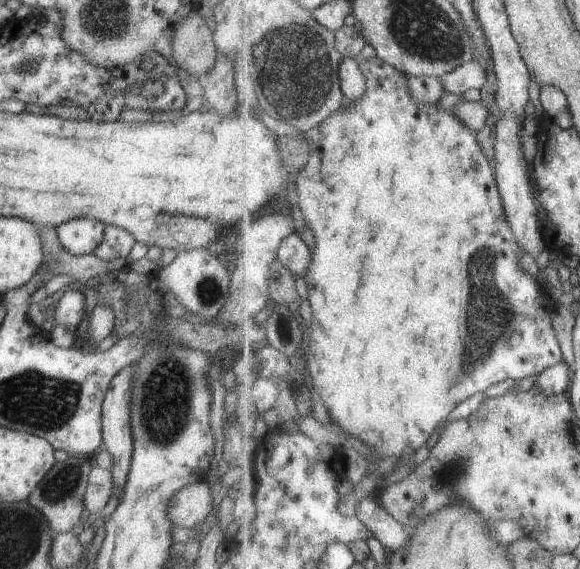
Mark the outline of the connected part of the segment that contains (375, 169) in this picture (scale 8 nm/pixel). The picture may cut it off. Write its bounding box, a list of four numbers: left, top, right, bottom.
[296,55,564,459]

